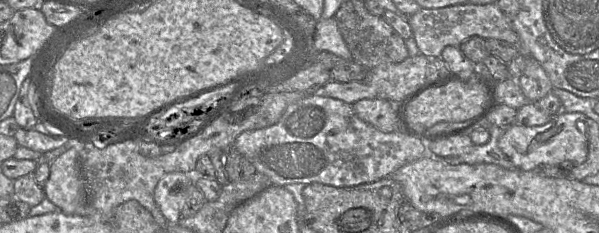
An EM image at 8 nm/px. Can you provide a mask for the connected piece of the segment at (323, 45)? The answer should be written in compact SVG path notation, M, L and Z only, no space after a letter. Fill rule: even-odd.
M335 17L317 21L313 46L315 52L327 51L346 60L353 60L343 40Z

